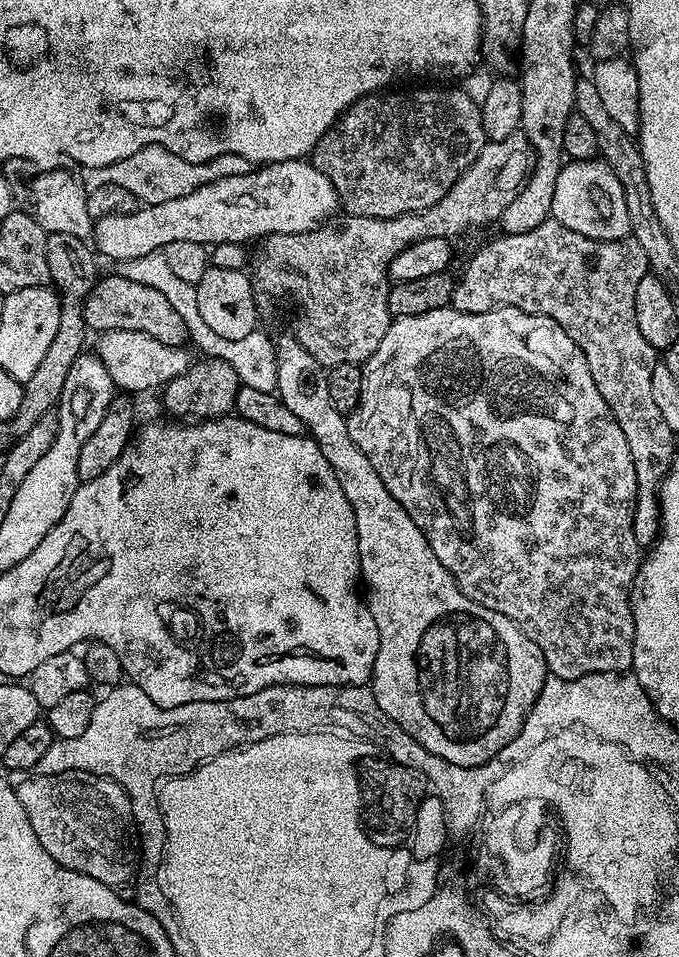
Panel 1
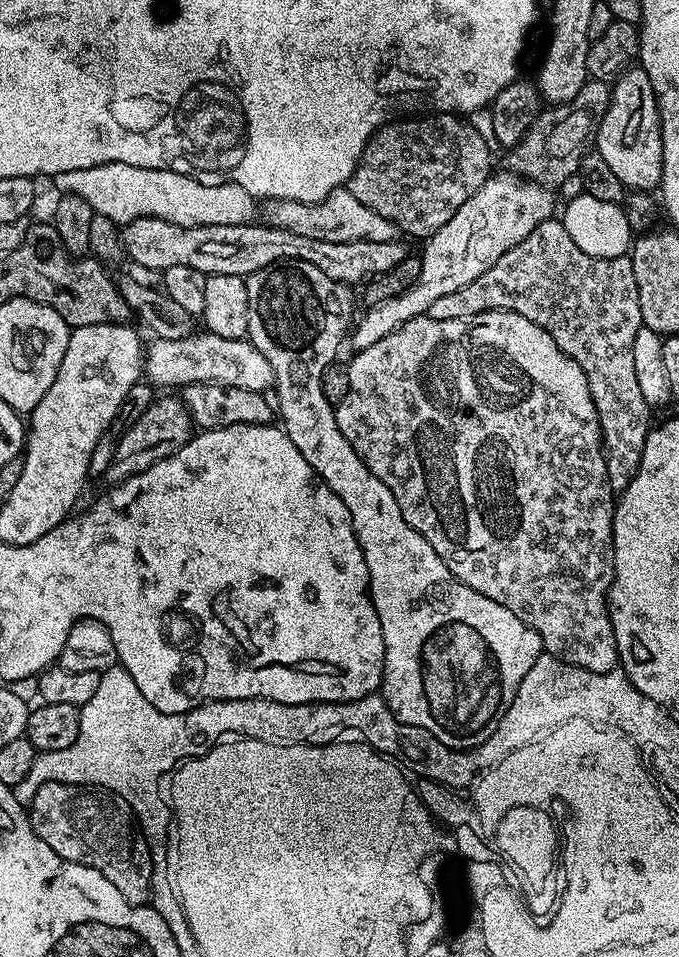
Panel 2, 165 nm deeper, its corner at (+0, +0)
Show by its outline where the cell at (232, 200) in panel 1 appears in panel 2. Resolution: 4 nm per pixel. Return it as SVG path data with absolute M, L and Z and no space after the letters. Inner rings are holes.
M344 186L336 188L317 204L293 200L263 201L262 220L272 228L290 230L294 234L302 234L302 238L318 238L322 242L390 242L398 236L394 225L386 222L382 214L370 210L370 206L362 206L362 202L358 202L358 198L354 198L354 194L350 194Z

